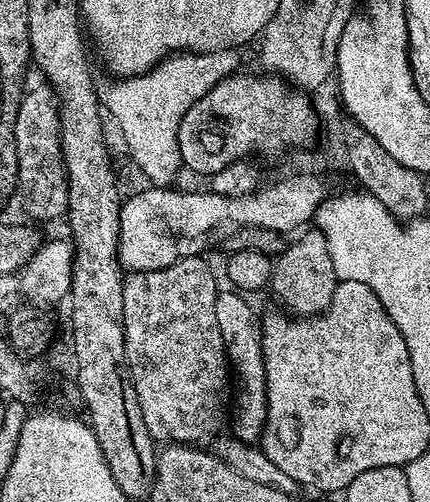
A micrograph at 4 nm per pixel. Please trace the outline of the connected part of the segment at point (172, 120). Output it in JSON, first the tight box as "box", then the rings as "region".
{"box":[98,49,241,187],"region":[[[236,49],[210,51],[207,53],[172,53],[161,58],[151,71],[117,78],[116,83],[101,82],[98,87],[100,102],[107,114],[116,118],[120,135],[136,162],[136,167],[148,178],[154,187],[175,184],[176,174],[182,171],[180,150],[178,149],[178,129],[182,117],[218,81],[233,74],[240,63],[241,52]]]}

